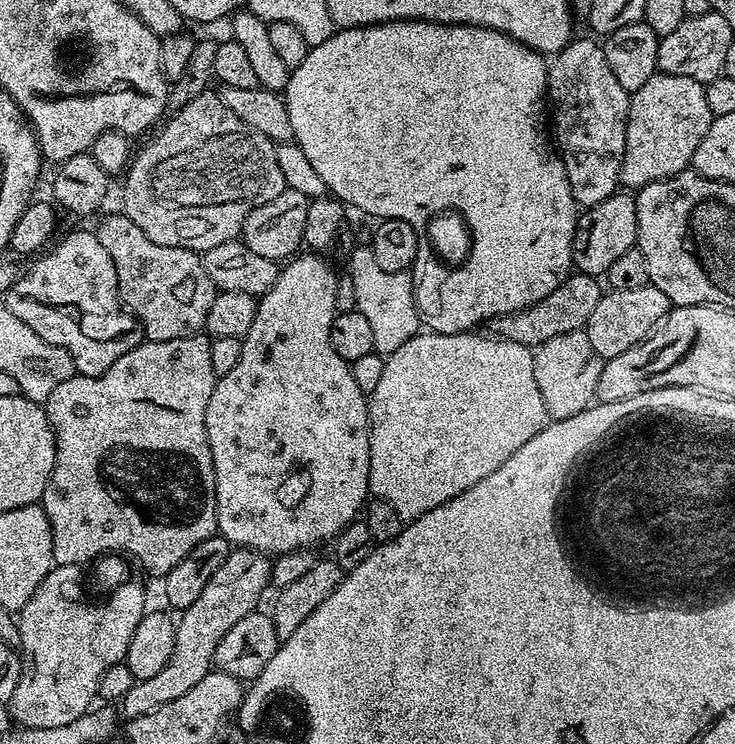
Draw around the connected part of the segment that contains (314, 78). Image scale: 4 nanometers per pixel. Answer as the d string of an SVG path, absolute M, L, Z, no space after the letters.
M388 20L385 24L367 24L361 28L341 28L333 31L332 36L326 38L326 42L309 48L306 58L302 62L302 66L291 69L288 78L288 87L284 89L282 95L284 97L284 104L288 108L288 117L290 118L290 126L292 127L292 140L302 150L302 154L306 154L306 158L310 161L310 166L314 166L314 174L318 174L318 178L322 178L325 189L339 200L340 203L349 209L351 207L357 208L358 211L365 212L368 216L376 216L375 218L379 218L380 220L405 220L414 225L418 230L422 229L424 216L428 216L428 212L436 212L436 208L444 208L444 204L456 204L456 208L464 208L464 212L468 212L468 220L472 220L472 228L476 228L476 253L455 270L448 270L448 273L428 272L432 270L416 270L411 273L413 280L413 298L416 300L417 314L425 329L441 332L442 334L467 332L475 329L475 324L480 324L483 320L484 323L490 322L496 316L505 316L511 312L521 312L526 306L534 306L539 300L546 298L546 294L550 294L550 290L554 290L559 286L573 271L572 239L574 238L574 230L576 229L578 219L578 205L570 190L570 182L566 178L566 166L560 161L560 153L554 150L553 141L550 139L550 132L546 127L545 113L544 116L540 113L543 108L544 111L546 108L544 99L547 90L548 64L541 53L535 52L532 48L527 48L526 45L520 44L504 32L495 32L493 28L478 28L474 24L433 24L431 20Z

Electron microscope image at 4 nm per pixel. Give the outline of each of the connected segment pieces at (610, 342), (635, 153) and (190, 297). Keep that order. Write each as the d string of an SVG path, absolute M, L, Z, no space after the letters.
M651 286L638 290L605 291L598 306L594 306L594 314L590 314L588 319L586 331L590 338L590 346L594 346L601 360L614 358L622 354L622 350L630 350L630 346L645 340L669 311L670 305L666 294Z
M657 71L642 90L631 93L628 101L626 150L620 184L628 190L639 190L650 182L685 171L713 119L710 106L706 106L703 84L689 76Z
M116 210L100 225L94 228L98 242L102 242L106 254L110 254L110 262L114 262L114 270L118 274L118 290L121 301L137 320L143 335L150 340L173 340L197 335L206 322L206 314L210 314L210 306L214 302L218 289L210 282L210 274L206 274L201 253L192 252L189 248L171 248L150 242L134 222L125 216L123 211Z

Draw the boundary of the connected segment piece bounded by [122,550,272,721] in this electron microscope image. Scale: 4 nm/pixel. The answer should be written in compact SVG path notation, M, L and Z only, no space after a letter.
M232 550L224 559L223 564L213 573L211 580L200 594L198 602L179 613L176 620L176 637L174 638L174 654L170 654L170 662L154 678L136 680L132 688L124 695L125 721L138 718L142 714L150 714L150 710L158 710L158 706L166 706L166 702L174 702L174 698L182 698L186 690L191 690L206 674L213 671L216 659L218 642L234 626L237 617L220 616L220 607L223 604L248 604L255 596L264 592L264 587L269 587L272 578L272 560L267 555L251 550Z

